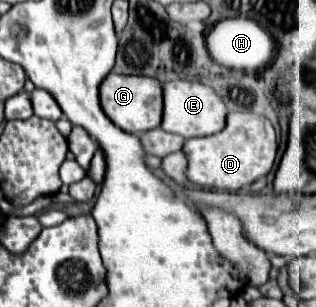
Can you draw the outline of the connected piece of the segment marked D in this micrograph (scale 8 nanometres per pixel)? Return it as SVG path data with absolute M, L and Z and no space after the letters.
M230 112L222 132L204 138L190 138L182 148L188 156L186 176L204 188L238 192L272 170L276 158L276 132L266 116L254 112Z

